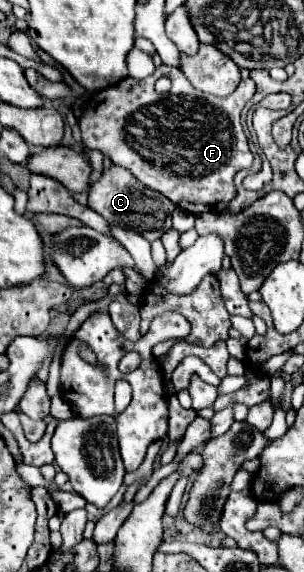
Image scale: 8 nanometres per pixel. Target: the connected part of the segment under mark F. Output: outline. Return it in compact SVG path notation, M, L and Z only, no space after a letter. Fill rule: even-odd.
M162 65L160 69L156 69L154 75L142 81L126 77L118 85L98 91L94 95L94 107L88 107L78 121L82 131L82 143L88 149L102 151L114 161L114 165L126 167L138 181L142 181L150 189L160 191L176 207L192 215L208 211L210 207L222 211L228 205L228 201L236 195L232 183L234 175L240 169L250 169L254 163L254 155L248 147L248 139L240 125L240 111L252 99L252 95L254 95L252 79L242 79L234 93L226 97L216 97L216 95L200 93L196 87L192 87L192 83L186 79L186 75L180 69ZM162 75L170 75L172 79L172 89L168 91L168 95L160 95L154 91L154 83Z

